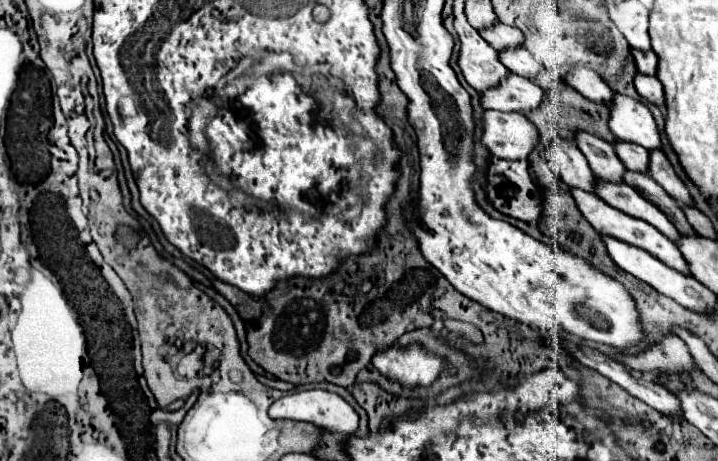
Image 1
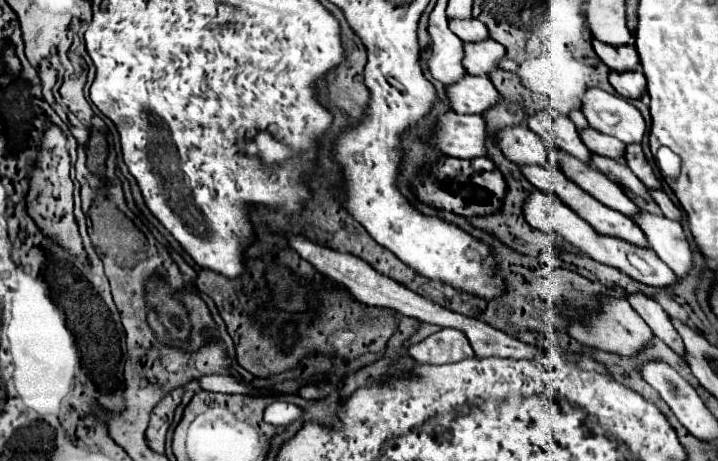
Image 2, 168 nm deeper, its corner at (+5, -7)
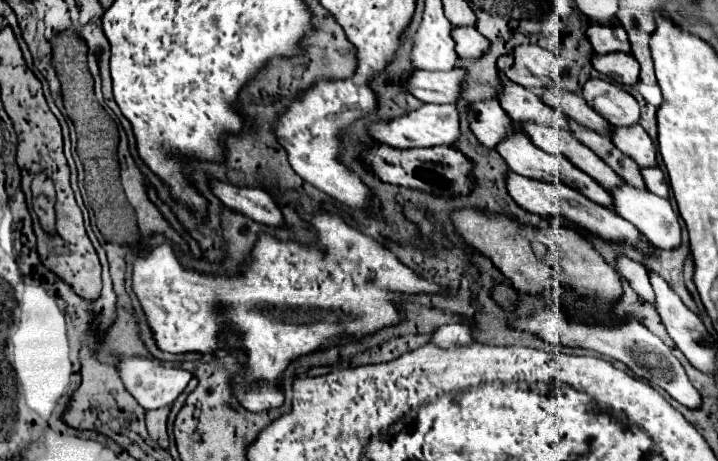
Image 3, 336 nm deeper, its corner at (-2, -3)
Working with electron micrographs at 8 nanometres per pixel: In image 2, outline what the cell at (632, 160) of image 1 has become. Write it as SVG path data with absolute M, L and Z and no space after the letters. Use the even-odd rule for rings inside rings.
M593 128L585 130L585 132L579 132L581 134L581 140L585 142L585 146L593 152L593 154L599 154L599 156L605 156L605 158L613 158L613 160L621 160L625 156L625 144L613 136L605 136Z

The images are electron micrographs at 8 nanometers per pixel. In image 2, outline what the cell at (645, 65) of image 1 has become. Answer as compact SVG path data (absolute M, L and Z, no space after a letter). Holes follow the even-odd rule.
M593 40L593 48L597 52L597 56L611 68L611 70L619 70L619 72L631 72L639 66L639 54L633 46L609 46L603 44L599 40Z

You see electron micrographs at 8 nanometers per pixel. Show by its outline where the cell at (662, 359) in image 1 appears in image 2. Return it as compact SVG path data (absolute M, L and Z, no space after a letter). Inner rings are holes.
M605 300L601 312L589 318L589 326L581 326L573 322L569 326L569 334L583 346L619 356L637 356L645 346L649 346L649 338L655 336L651 328L645 324L645 320L629 306L627 300Z

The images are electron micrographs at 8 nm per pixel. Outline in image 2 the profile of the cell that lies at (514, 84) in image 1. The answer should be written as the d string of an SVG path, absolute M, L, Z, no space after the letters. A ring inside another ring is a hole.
M465 76L449 86L449 106L459 114L483 114L497 102L501 94L487 76Z

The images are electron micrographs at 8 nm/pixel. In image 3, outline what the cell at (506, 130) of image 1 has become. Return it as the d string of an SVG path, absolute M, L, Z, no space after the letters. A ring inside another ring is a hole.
M422 104L418 110L412 110L404 116L392 120L378 120L368 124L368 134L392 148L428 148L428 146L452 146L458 136L458 110L454 104Z

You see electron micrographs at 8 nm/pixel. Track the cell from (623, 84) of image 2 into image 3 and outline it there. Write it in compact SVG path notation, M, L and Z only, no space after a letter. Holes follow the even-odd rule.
M610 52L610 54L592 54L592 66L620 84L636 84L640 74L640 64L632 54Z

